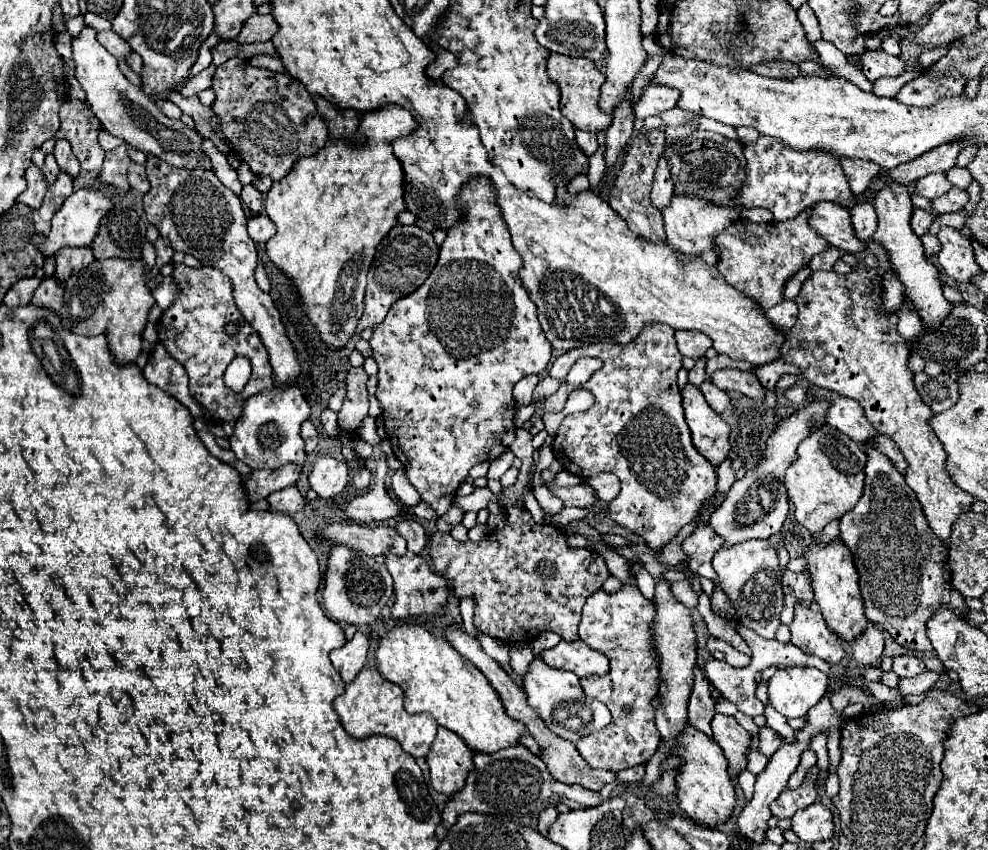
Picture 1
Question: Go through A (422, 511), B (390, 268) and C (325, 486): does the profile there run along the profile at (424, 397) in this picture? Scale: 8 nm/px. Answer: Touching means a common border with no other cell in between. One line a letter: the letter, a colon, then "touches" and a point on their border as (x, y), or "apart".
A: touches (431, 508)
B: touches (412, 292)
C: apart

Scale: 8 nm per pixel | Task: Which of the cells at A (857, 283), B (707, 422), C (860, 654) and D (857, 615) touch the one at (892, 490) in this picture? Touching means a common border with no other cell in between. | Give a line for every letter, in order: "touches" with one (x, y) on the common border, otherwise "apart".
A: touches (923, 510)
B: apart
C: touches (874, 623)
D: touches (857, 579)

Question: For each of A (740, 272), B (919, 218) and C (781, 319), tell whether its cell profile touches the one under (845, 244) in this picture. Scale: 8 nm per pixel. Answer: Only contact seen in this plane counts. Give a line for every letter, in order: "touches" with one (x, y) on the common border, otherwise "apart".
A: touches (815, 229)
B: apart
C: apart

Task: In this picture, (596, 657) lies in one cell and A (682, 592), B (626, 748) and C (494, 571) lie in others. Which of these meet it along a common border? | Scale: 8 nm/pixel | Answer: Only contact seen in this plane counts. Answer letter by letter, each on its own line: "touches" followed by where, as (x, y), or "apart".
A: apart
B: touches (601, 652)
C: touches (569, 641)

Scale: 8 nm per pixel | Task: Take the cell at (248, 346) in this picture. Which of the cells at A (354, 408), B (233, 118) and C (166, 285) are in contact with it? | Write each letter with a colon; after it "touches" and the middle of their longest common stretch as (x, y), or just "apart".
A: apart
B: apart
C: touches (177, 293)

